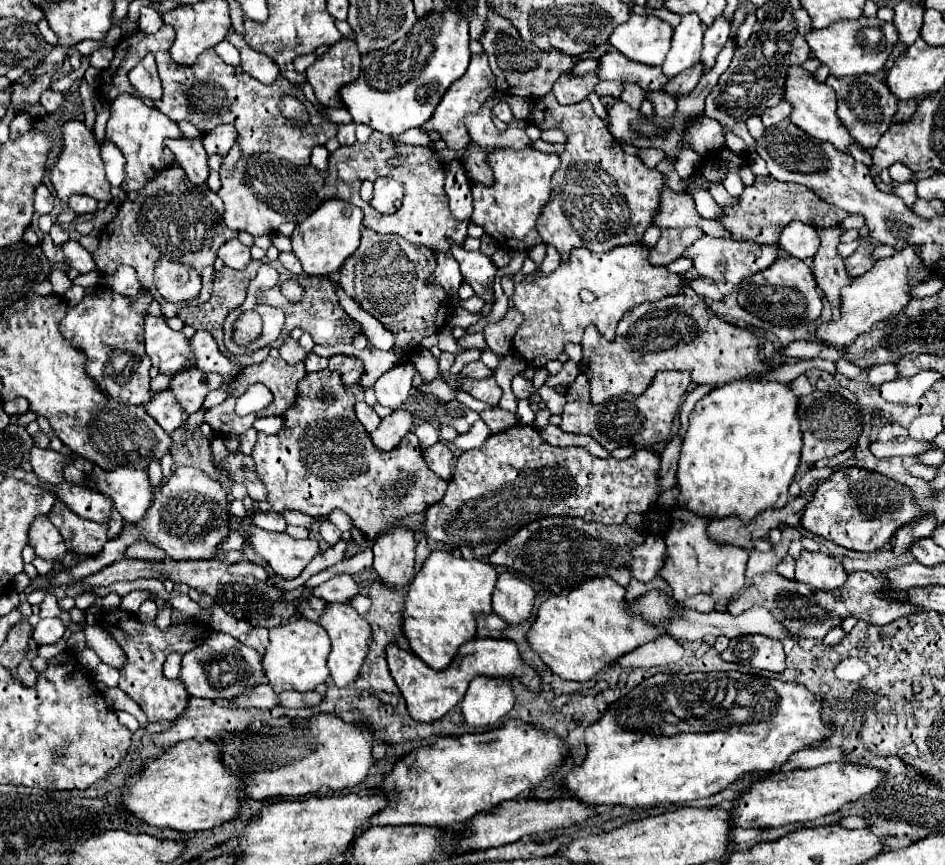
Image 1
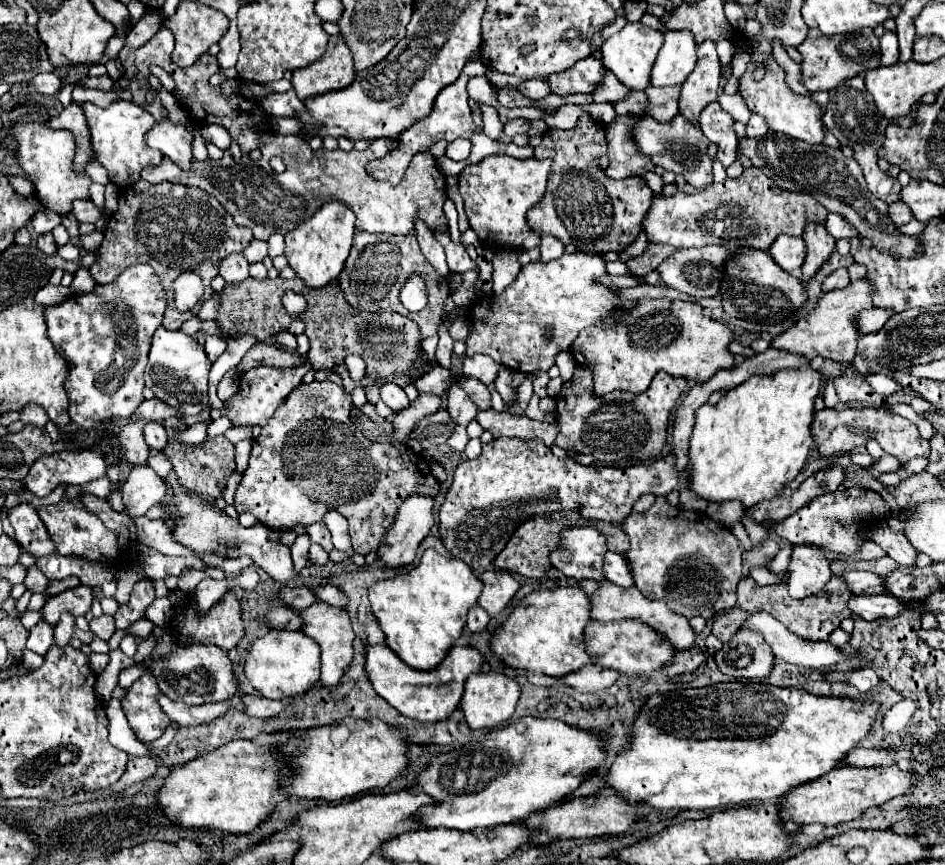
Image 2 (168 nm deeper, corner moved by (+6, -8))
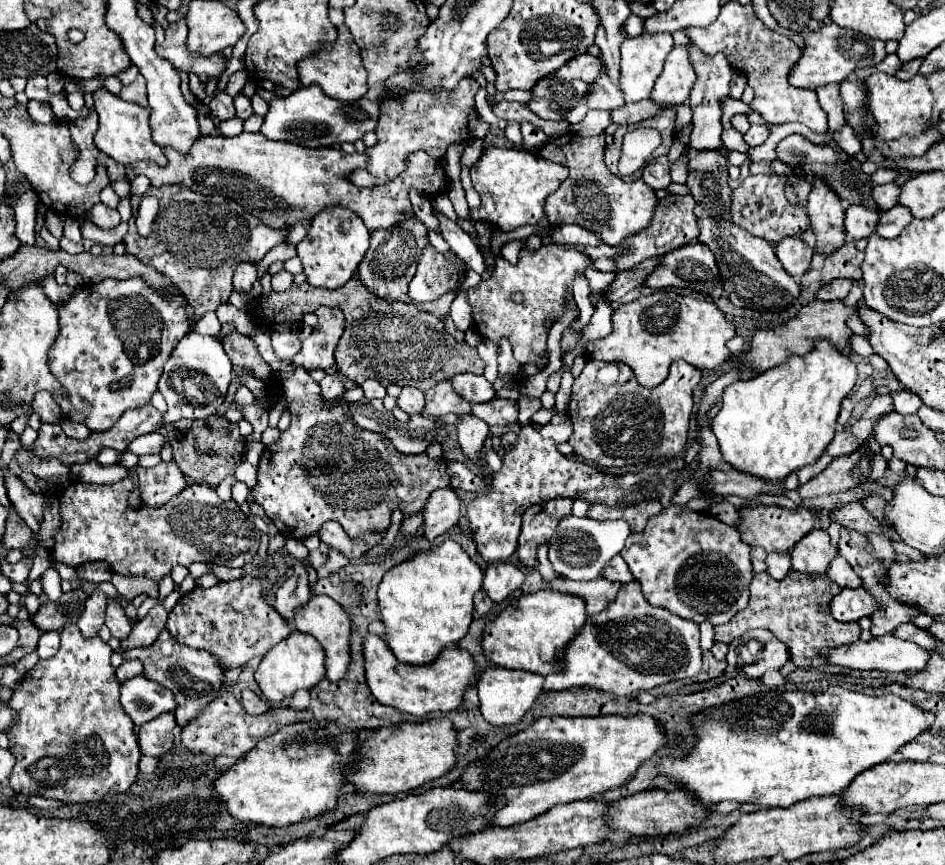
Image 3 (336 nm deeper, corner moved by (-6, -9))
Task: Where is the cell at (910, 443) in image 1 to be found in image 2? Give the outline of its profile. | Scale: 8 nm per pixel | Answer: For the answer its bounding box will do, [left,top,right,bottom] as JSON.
[849,447,875,467]

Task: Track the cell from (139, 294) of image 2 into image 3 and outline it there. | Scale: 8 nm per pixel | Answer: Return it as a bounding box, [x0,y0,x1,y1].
[49,276,189,432]

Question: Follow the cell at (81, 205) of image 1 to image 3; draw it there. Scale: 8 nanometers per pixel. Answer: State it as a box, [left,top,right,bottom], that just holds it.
[89,202,121,230]

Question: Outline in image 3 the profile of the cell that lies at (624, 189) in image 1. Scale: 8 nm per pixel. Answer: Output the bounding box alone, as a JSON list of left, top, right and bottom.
[541,134,657,246]

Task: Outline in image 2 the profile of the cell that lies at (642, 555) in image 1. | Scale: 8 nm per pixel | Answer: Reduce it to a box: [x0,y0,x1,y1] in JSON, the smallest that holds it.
[603,551,633,587]

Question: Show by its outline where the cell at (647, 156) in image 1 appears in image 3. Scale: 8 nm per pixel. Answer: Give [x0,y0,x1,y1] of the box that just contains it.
[639,110,675,158]

